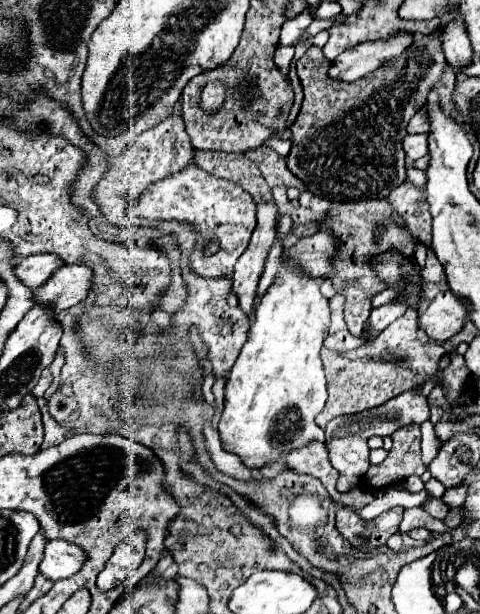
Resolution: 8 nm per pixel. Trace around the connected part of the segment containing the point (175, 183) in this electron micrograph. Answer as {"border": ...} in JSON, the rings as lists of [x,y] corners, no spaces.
{"border":[[[188,164],[188,168],[176,172],[174,176],[168,176],[164,180],[154,182],[148,186],[140,198],[128,204],[128,210],[134,210],[134,216],[138,218],[150,218],[150,220],[178,220],[188,222],[194,226],[194,230],[200,234],[200,238],[216,238],[220,240],[220,252],[204,258],[202,248],[196,248],[190,254],[190,270],[200,278],[218,278],[226,276],[234,270],[236,260],[246,250],[250,236],[256,228],[256,202],[254,198],[236,182],[216,178],[208,172],[204,172],[196,164]]]}

